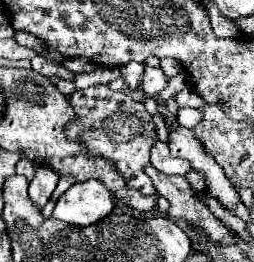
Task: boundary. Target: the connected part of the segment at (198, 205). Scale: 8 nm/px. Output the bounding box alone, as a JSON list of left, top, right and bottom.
[144,164,232,244]

